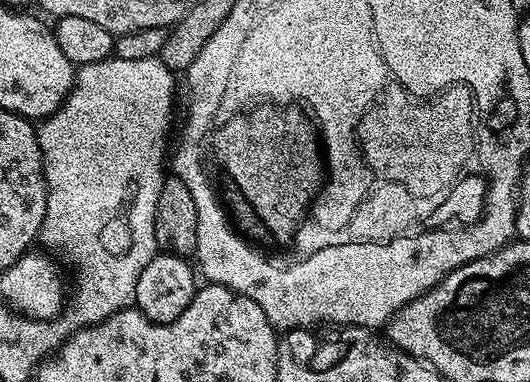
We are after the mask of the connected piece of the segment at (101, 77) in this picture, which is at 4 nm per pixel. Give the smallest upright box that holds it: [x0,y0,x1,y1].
[37,55,177,305]

